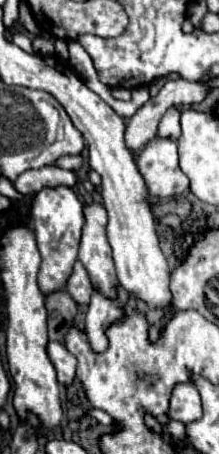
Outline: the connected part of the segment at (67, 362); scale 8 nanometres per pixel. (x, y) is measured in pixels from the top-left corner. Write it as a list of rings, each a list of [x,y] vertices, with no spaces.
[[[50,342],[48,344],[48,356],[52,358],[52,364],[58,372],[58,382],[64,386],[70,386],[76,378],[76,356],[66,350],[62,342]]]

